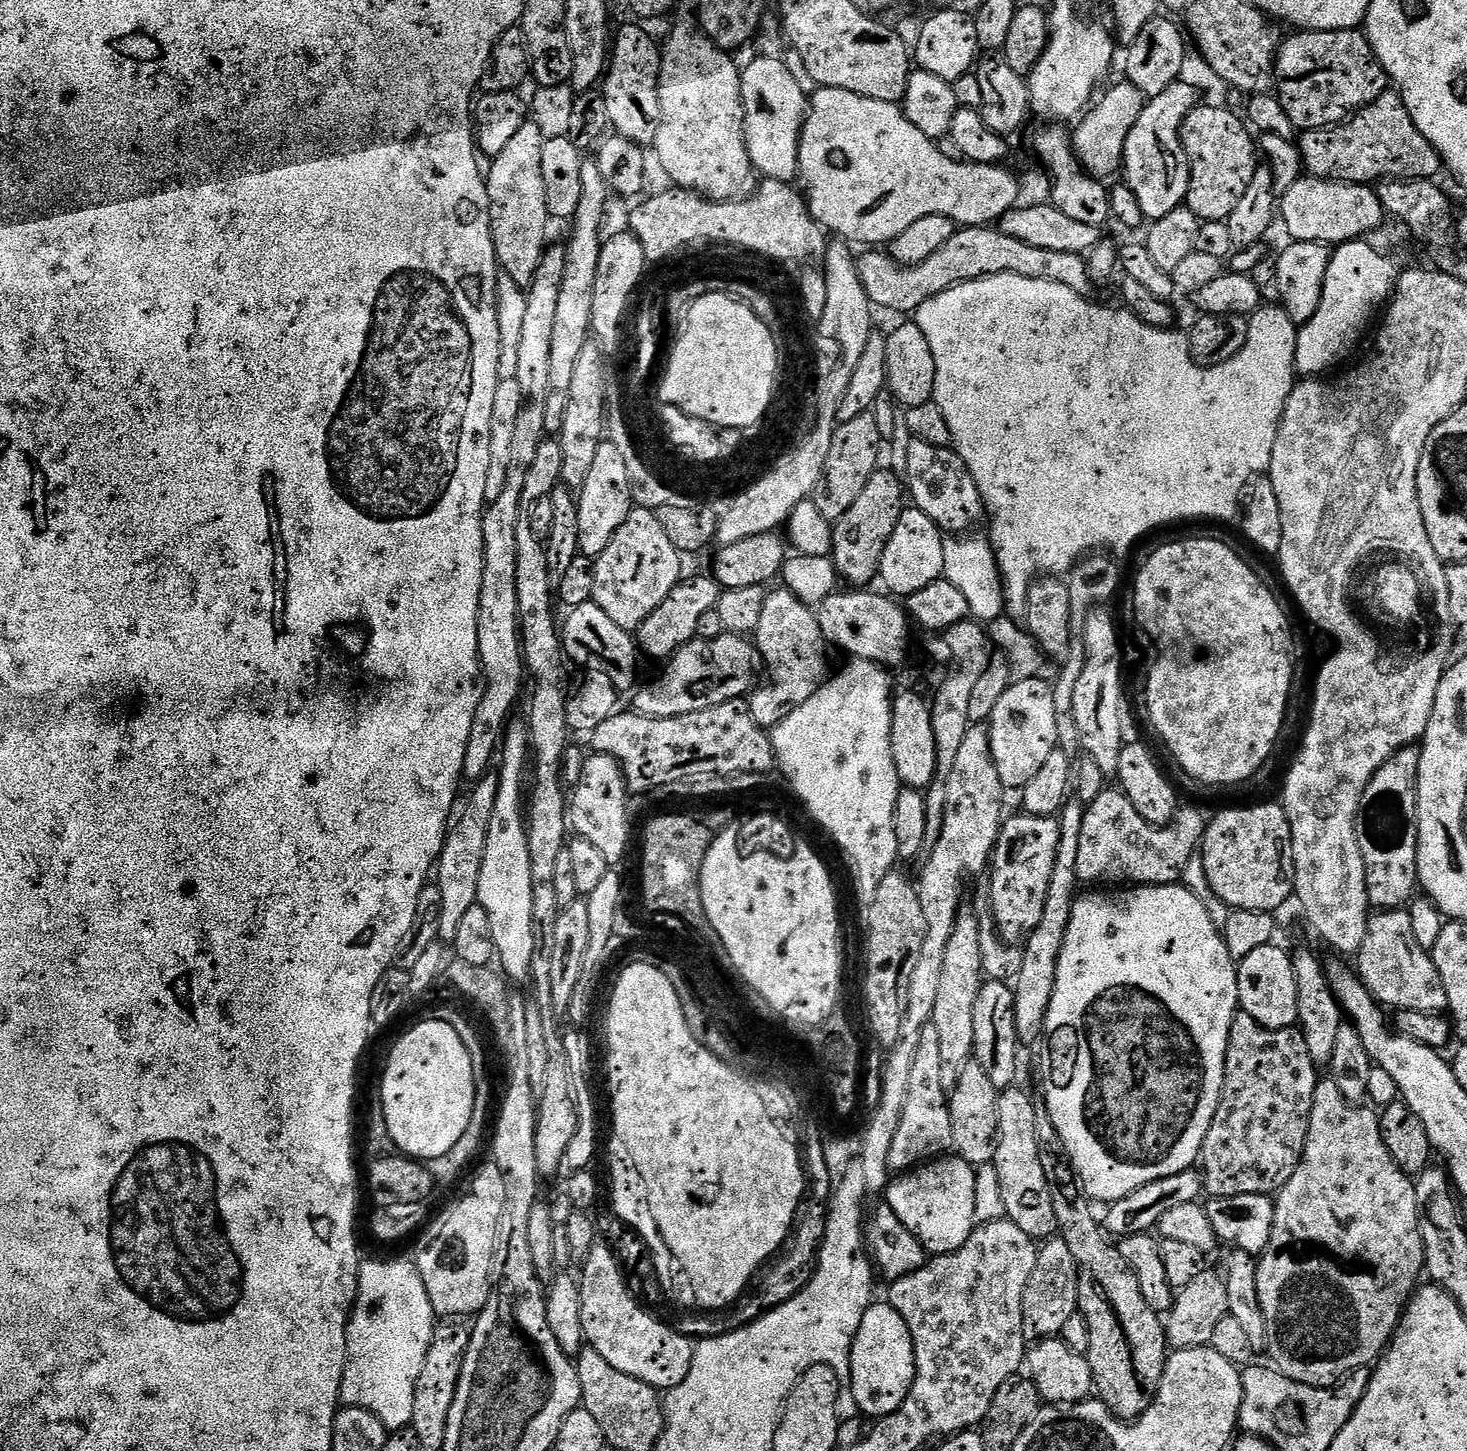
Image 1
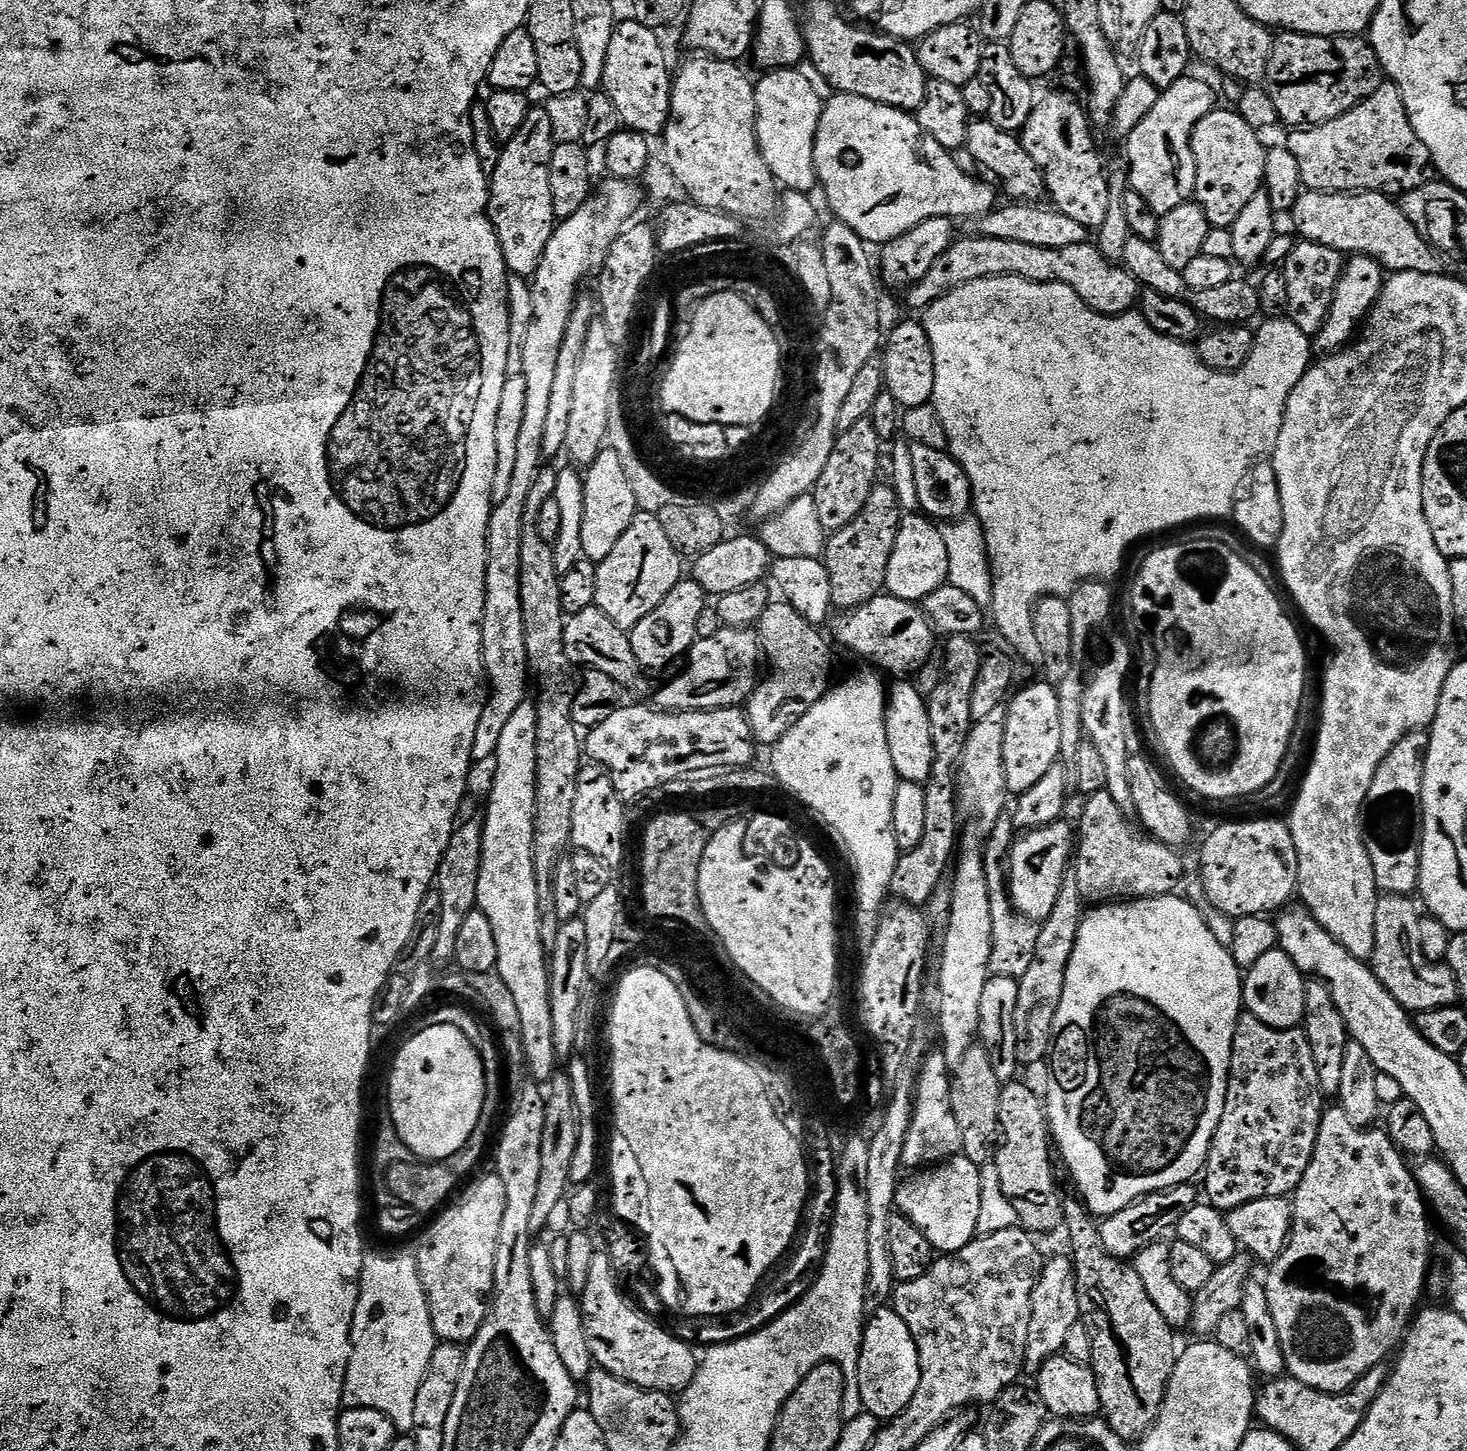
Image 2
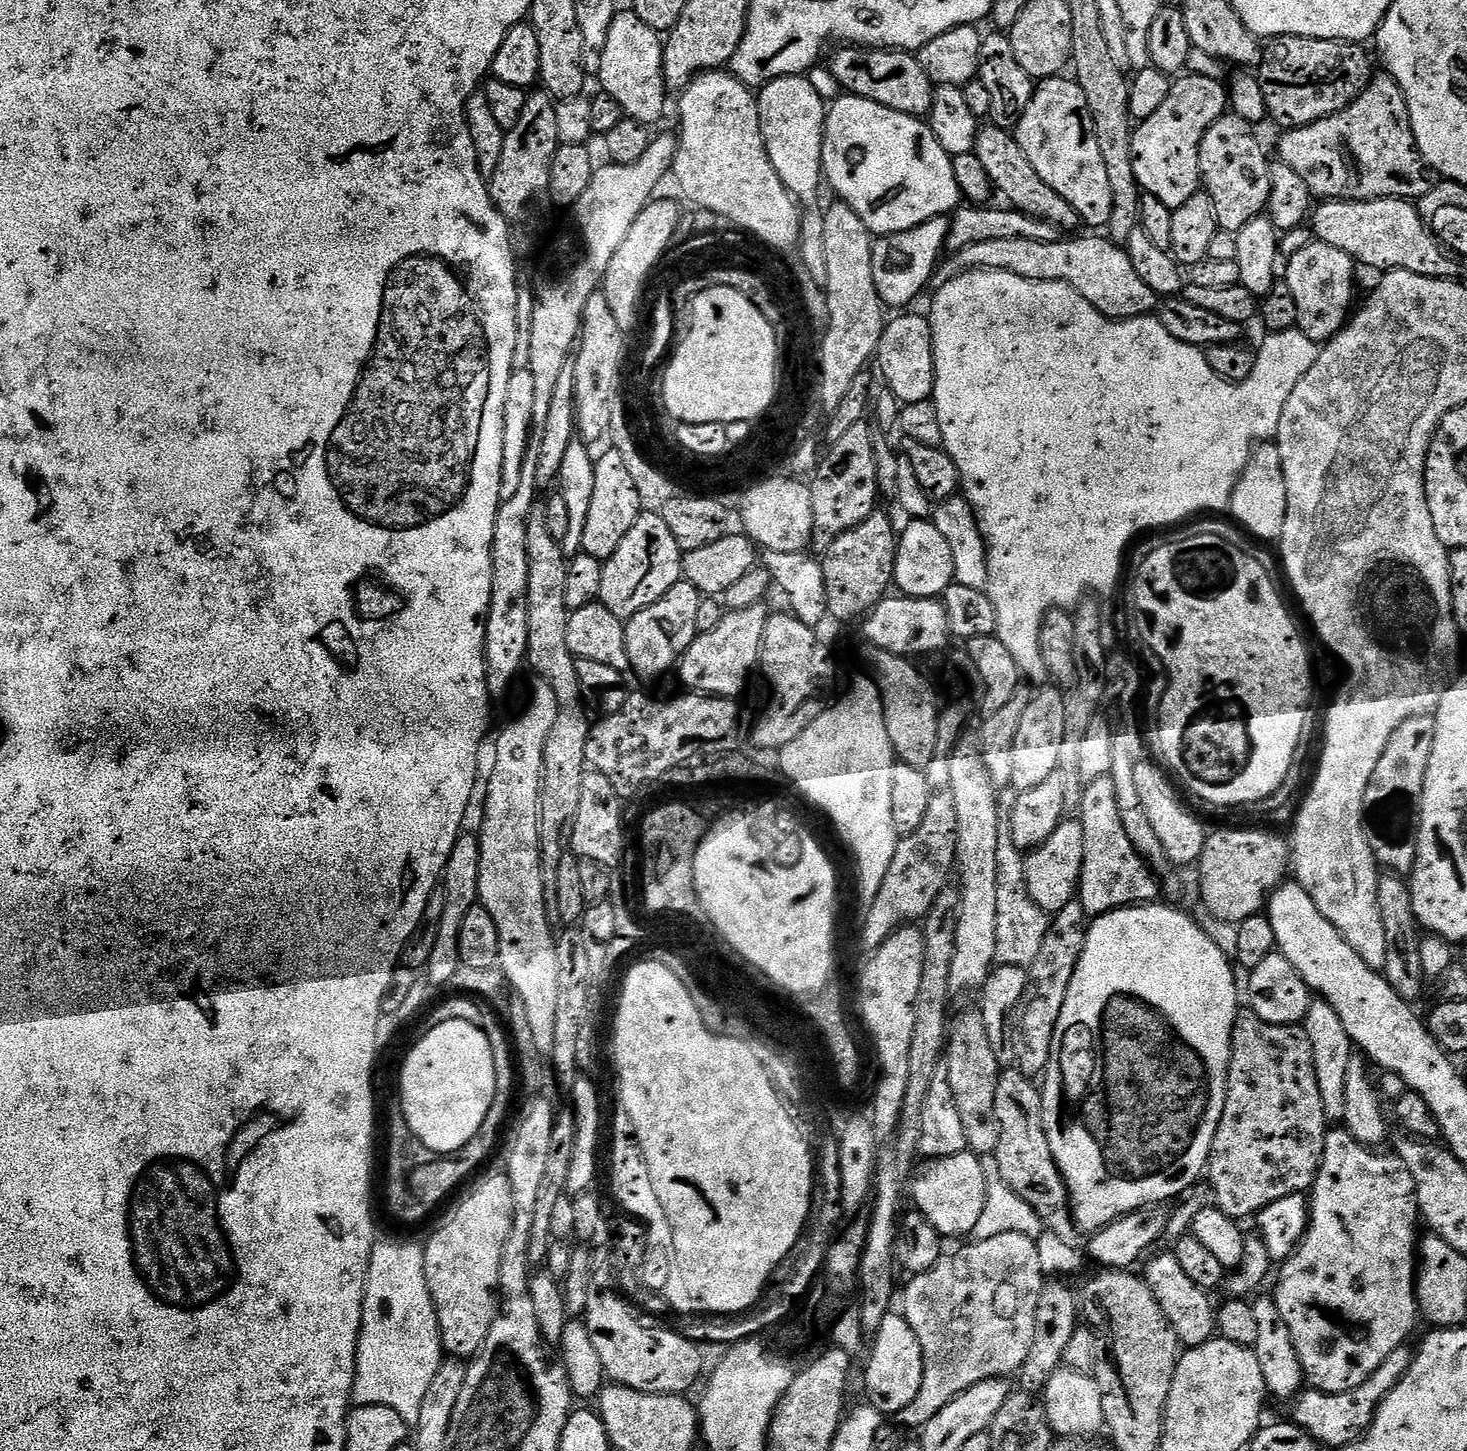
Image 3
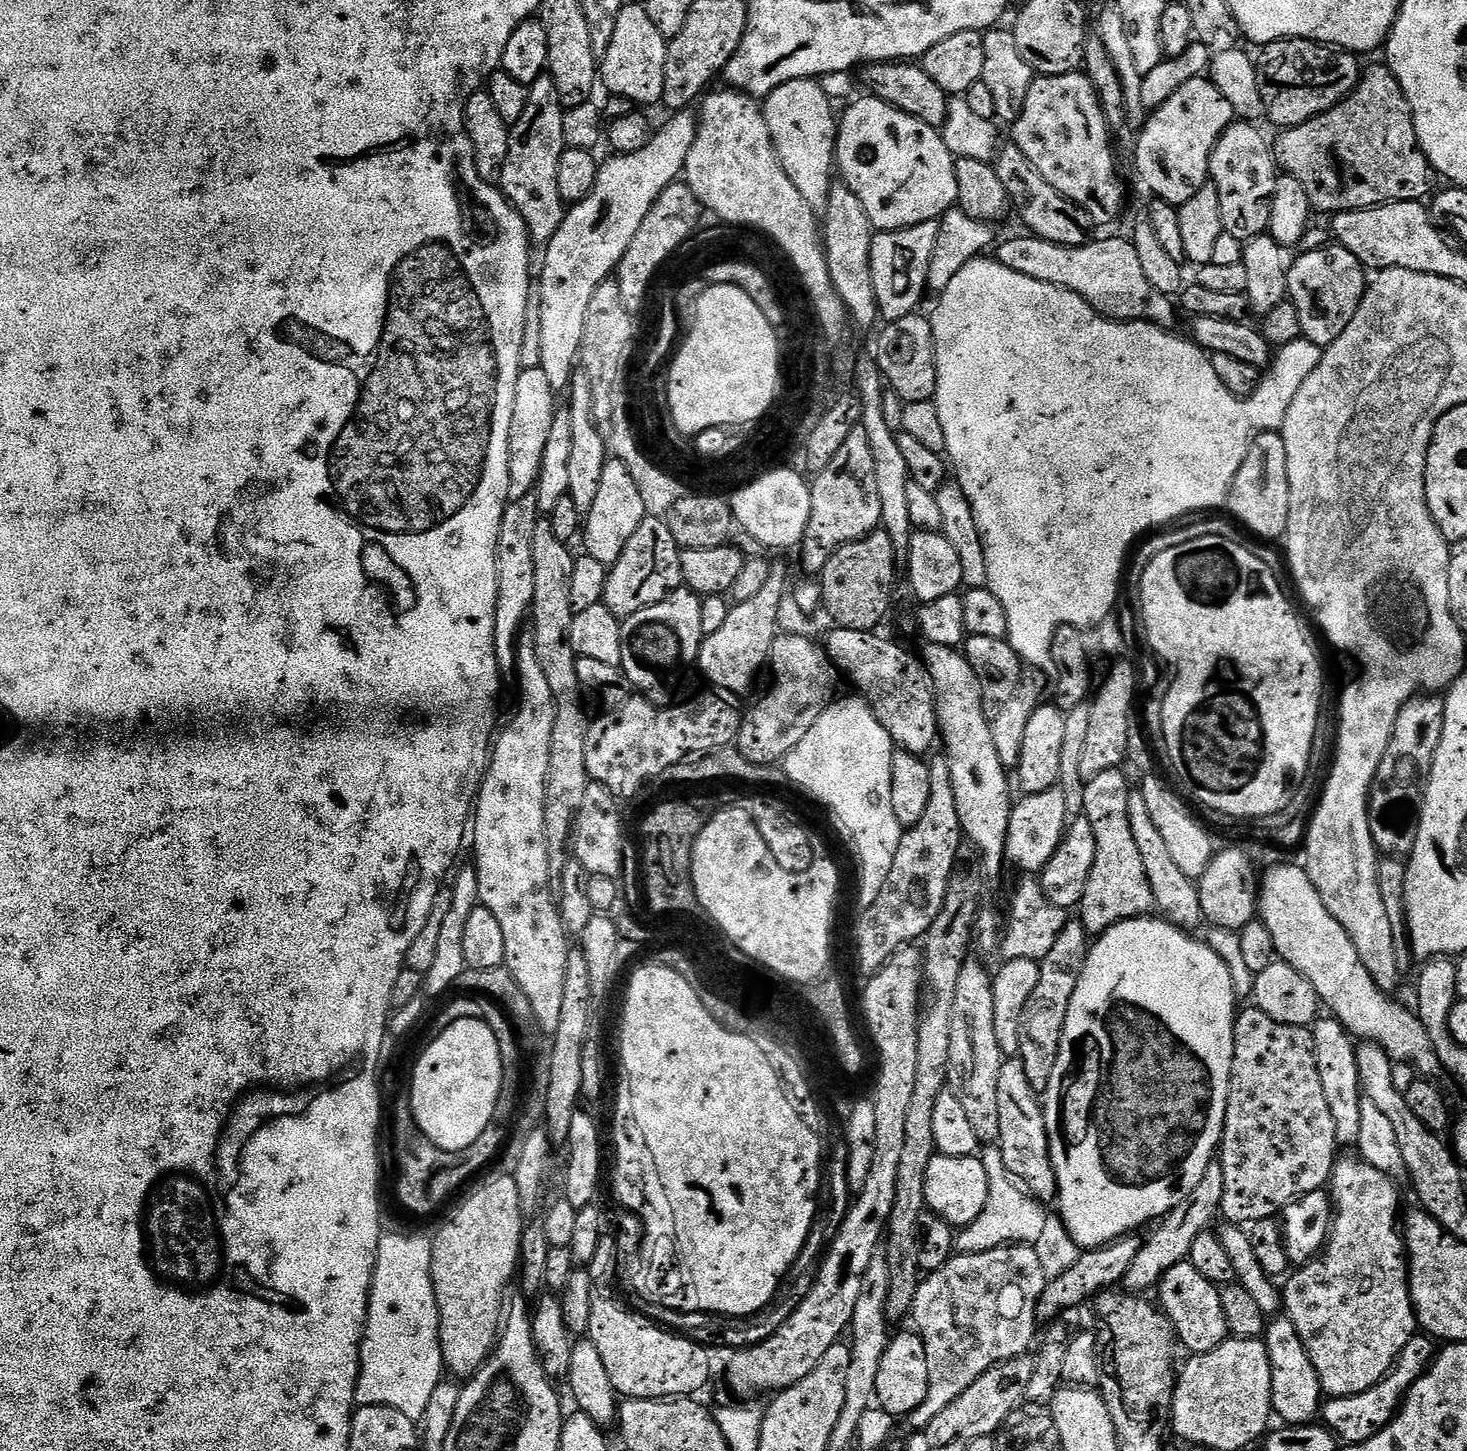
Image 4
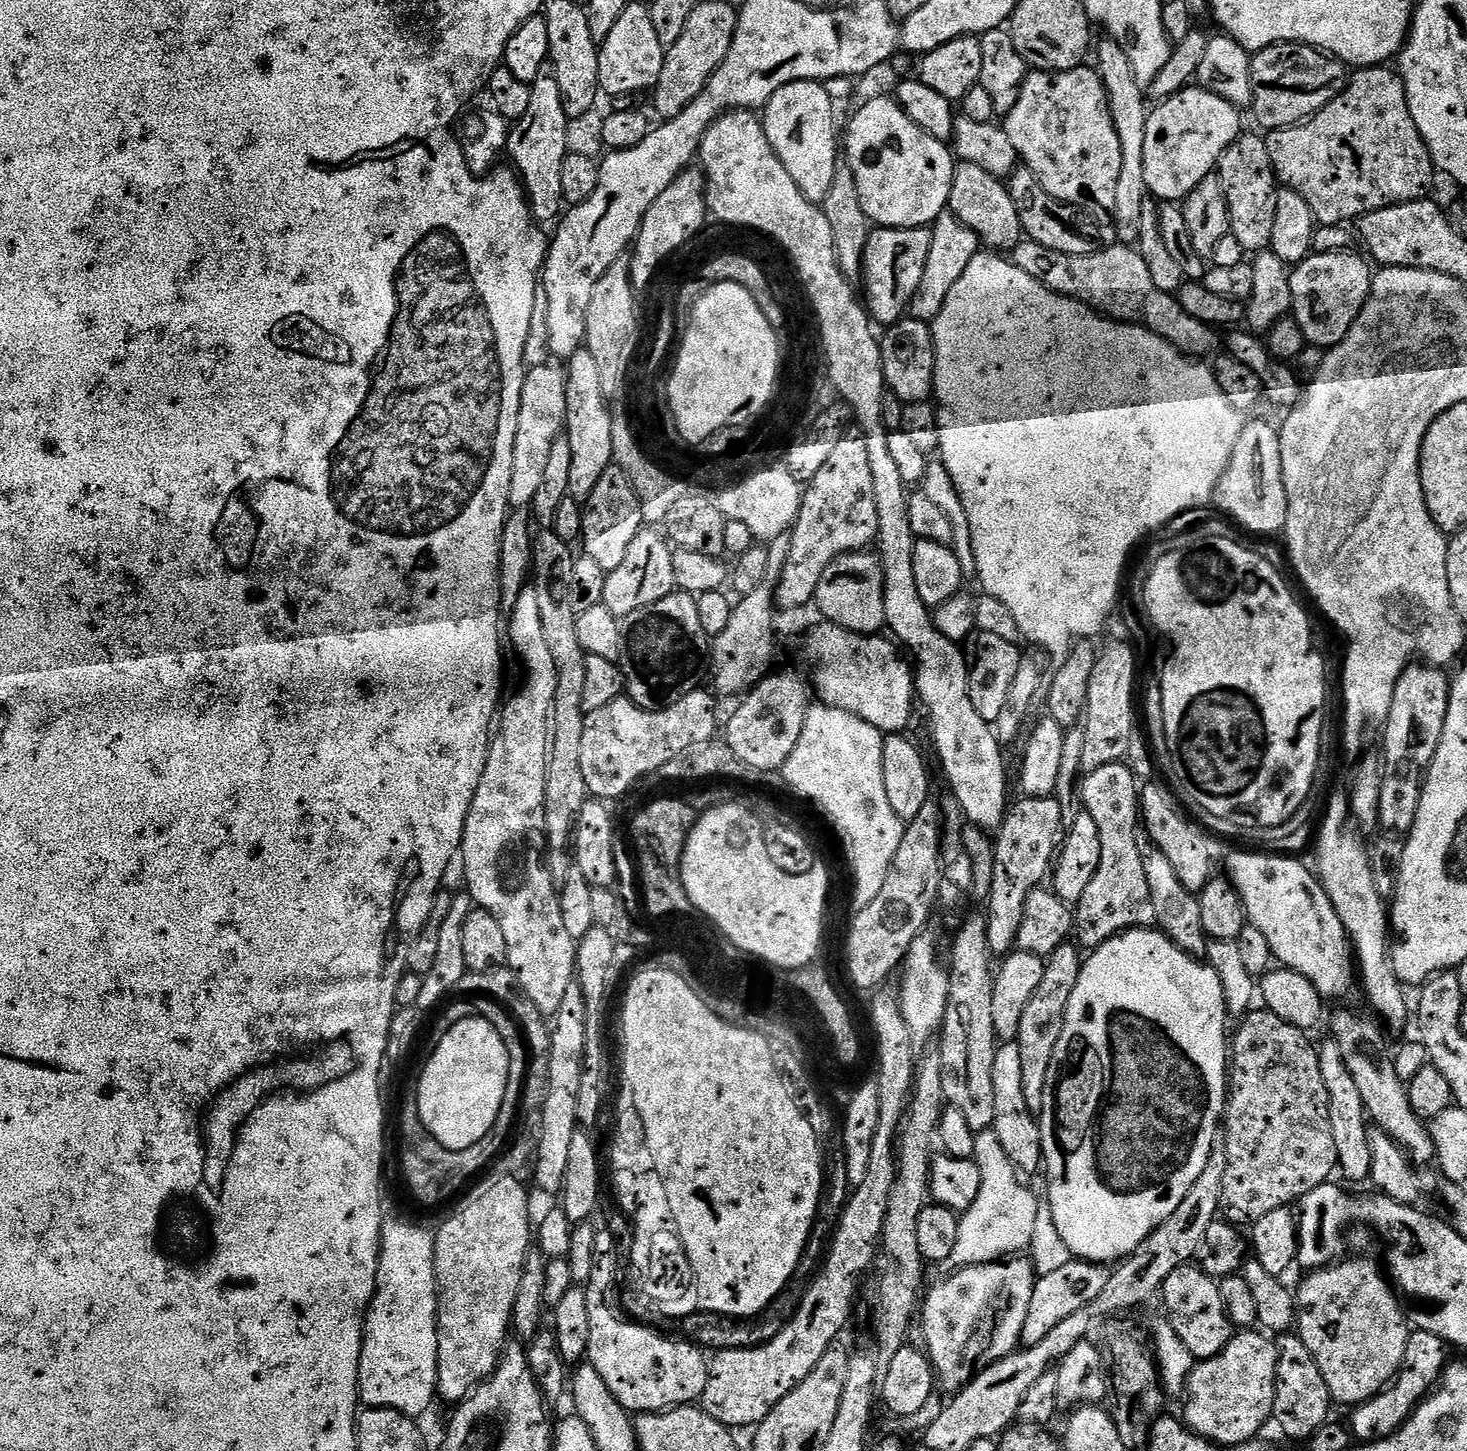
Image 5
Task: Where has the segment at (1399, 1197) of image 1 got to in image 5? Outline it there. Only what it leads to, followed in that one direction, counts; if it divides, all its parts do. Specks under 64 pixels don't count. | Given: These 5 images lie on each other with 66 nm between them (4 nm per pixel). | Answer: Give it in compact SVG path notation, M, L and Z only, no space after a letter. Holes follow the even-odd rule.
M1364 1256L1348 1259L1305 1275L1308 1277L1294 1292L1298 1313L1294 1328L1300 1340L1306 1342L1306 1350L1314 1354L1333 1401L1355 1406L1374 1398L1396 1379L1406 1354L1410 1321L1381 1265L1379 1268Z

